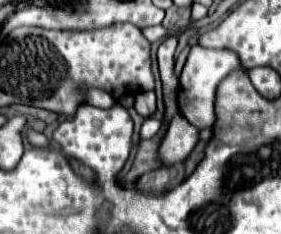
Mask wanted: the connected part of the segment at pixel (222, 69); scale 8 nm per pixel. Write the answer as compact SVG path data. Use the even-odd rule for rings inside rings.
M191 46L191 52L187 56L187 62L181 70L181 84L179 84L179 112L199 130L203 128L211 128L215 122L215 88L217 84L239 66L237 54L231 50L205 50L201 46Z

